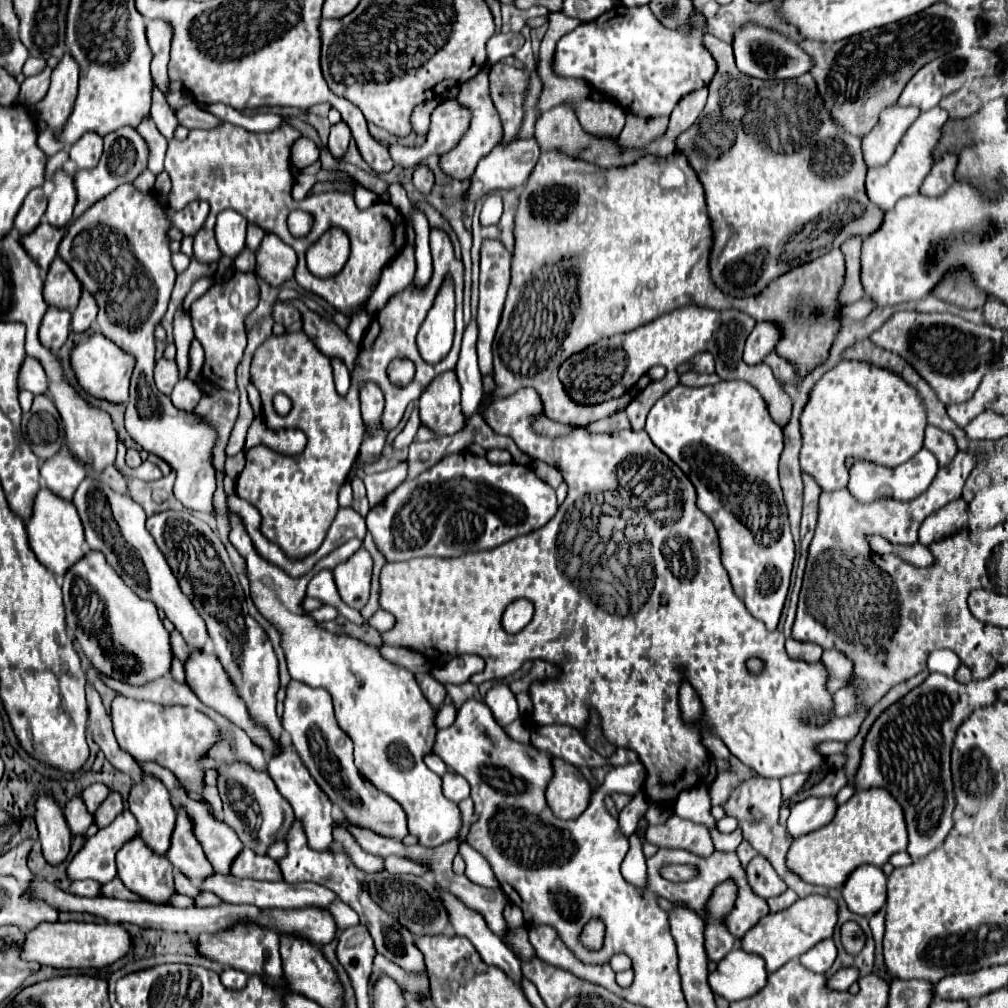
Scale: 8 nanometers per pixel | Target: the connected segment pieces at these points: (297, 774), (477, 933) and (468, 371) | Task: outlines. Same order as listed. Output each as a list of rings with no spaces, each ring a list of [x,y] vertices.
[[[283,736],[283,748],[279,748],[279,756],[271,756],[267,770],[269,770],[271,780],[275,780],[275,786],[279,788],[279,794],[291,804],[291,808],[295,812],[295,818],[303,824],[303,830],[305,830],[305,836],[307,836],[307,844],[313,850],[317,850],[317,852],[331,850],[333,848],[333,836],[331,836],[333,804],[325,796],[325,792],[317,786],[317,782],[311,778],[309,770],[301,762],[299,754],[295,752],[295,748],[289,742],[287,736]]]
[[[443,894],[441,898],[443,898],[443,904],[451,916],[451,926],[455,930],[455,934],[465,936],[475,946],[475,950],[479,952],[479,956],[485,964],[501,968],[517,986],[521,986],[521,980],[523,980],[521,962],[499,940],[499,936],[495,936],[487,928],[483,916],[479,912],[467,908],[463,902],[459,902],[451,894]]]
[[[475,320],[469,322],[463,334],[461,354],[457,362],[457,378],[461,384],[461,412],[469,418],[477,412],[479,402],[483,398],[481,388],[481,372],[477,368],[477,354],[475,354],[475,342],[477,342],[477,324]]]

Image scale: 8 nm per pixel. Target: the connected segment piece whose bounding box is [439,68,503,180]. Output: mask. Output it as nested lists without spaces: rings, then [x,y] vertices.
[[[483,68],[475,78],[463,82],[463,84],[459,86],[459,96],[455,96],[455,100],[459,100],[459,104],[471,108],[471,128],[467,128],[467,132],[461,136],[459,144],[457,144],[451,152],[439,156],[439,168],[441,168],[447,176],[451,176],[451,178],[455,178],[455,180],[469,180],[469,176],[473,174],[477,162],[479,162],[483,156],[487,156],[487,154],[491,152],[491,148],[497,146],[497,144],[501,142],[501,138],[503,138],[501,120],[499,120],[499,114],[497,114],[493,102],[491,102],[491,96],[489,96],[487,72],[489,72],[489,68]]]

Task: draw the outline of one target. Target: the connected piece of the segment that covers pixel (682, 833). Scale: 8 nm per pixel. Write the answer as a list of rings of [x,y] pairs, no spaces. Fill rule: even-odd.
[[[673,810],[663,824],[647,828],[645,842],[659,848],[685,848],[699,856],[709,856],[715,851],[713,840],[705,826],[679,818]]]

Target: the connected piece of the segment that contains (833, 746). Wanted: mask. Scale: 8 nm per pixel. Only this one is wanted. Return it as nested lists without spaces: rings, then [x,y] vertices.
[[[825,742],[825,744],[817,746],[817,752],[827,758],[827,756],[833,756],[833,754],[839,754],[843,748],[845,748],[845,742]]]

